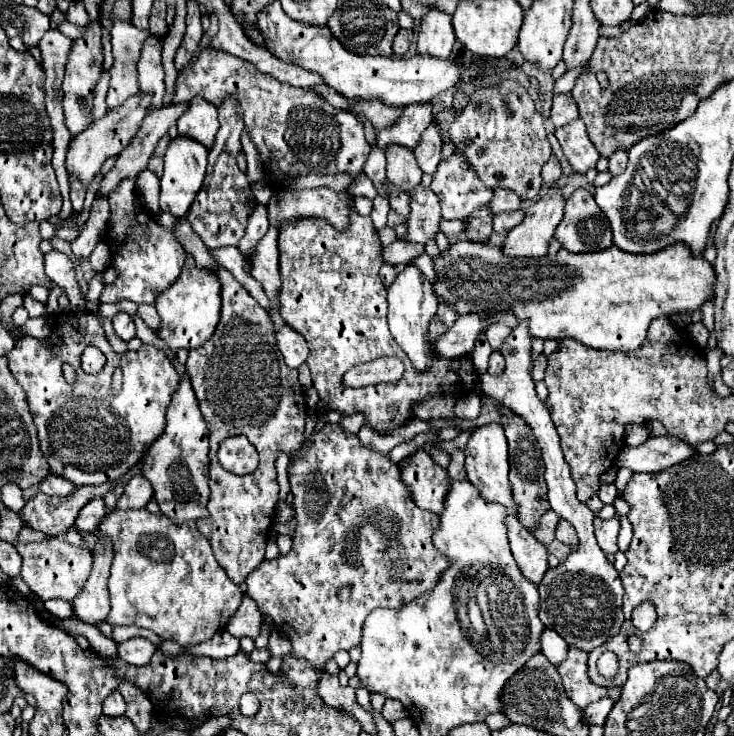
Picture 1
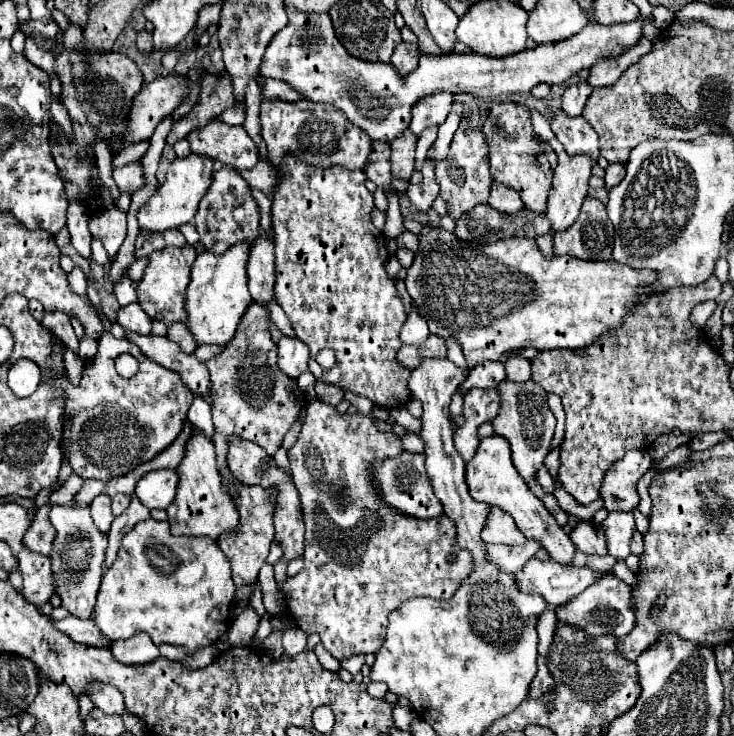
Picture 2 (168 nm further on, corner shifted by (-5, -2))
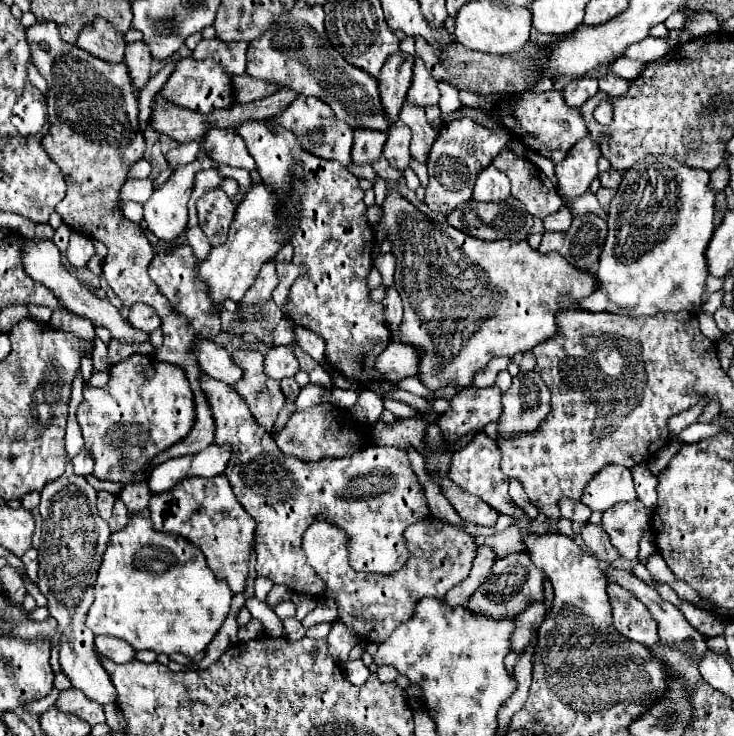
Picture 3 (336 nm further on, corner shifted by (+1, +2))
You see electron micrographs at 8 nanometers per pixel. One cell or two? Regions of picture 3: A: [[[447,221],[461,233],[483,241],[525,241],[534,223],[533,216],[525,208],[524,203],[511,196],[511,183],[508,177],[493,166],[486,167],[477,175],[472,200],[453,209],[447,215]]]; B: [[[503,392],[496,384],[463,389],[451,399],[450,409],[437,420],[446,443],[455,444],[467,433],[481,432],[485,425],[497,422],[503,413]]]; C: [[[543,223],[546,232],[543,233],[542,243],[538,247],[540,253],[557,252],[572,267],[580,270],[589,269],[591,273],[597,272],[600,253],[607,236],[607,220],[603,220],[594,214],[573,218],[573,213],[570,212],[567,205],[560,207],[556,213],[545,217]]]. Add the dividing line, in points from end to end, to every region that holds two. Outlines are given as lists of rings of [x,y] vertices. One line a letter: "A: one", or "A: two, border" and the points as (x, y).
A: two, border (510, 195), (506, 201), (499, 202), (472, 200)
B: one
C: two, border (573, 218), (569, 227), (563, 231), (546, 232)

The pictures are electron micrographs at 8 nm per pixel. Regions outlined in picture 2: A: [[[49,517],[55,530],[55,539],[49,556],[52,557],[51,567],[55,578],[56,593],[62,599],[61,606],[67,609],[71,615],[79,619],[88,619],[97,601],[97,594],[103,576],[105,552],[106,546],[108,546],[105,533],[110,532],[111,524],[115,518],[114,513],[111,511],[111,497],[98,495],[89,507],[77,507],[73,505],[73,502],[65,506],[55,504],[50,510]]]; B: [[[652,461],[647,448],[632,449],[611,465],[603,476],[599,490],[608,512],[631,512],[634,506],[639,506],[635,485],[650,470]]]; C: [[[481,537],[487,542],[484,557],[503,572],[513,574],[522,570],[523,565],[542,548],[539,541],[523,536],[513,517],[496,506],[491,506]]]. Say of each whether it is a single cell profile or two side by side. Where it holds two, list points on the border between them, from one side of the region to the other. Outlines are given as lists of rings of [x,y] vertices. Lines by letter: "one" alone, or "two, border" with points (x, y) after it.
A: two, border (89, 507), (89, 514), (93, 524), (104, 534)
B: one
C: two, border (526, 537), (521, 543), (487, 544)

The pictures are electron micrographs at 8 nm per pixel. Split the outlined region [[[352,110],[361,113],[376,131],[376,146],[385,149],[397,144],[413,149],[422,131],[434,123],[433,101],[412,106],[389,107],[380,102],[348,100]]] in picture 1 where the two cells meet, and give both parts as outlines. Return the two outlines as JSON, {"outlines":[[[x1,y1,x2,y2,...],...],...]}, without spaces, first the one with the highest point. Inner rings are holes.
{"outlines":[[[354,99,348,100,352,110,361,113,364,118,375,128,376,134,389,124,395,123,398,115,403,112,404,106,389,107,380,102,362,102]],[[432,101,404,106,395,123,376,134,376,146,385,149,388,145,397,144,412,150,417,146,422,131,436,119,433,105]]]}

